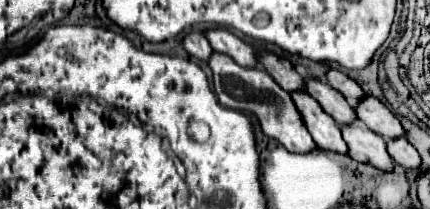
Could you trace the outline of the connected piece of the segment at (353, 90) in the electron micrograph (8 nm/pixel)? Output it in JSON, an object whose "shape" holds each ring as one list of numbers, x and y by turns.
{"shape":[[330,70,326,78,328,78,328,84,330,84,332,88,336,88,354,108,356,108,356,106,362,102,362,98,366,96,364,90,362,90,352,78,348,78,346,74,342,74,340,70]]}

